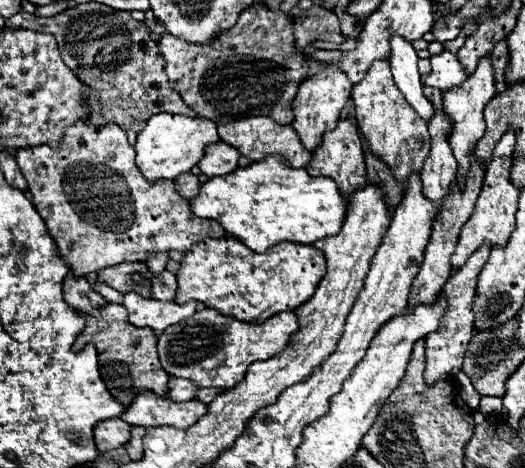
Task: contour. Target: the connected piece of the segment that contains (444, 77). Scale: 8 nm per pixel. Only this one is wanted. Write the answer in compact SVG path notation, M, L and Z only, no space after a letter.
M444 49L438 55L430 55L430 63L432 71L426 77L422 77L422 81L440 91L448 91L468 77L462 63L458 63L458 55L448 49Z

